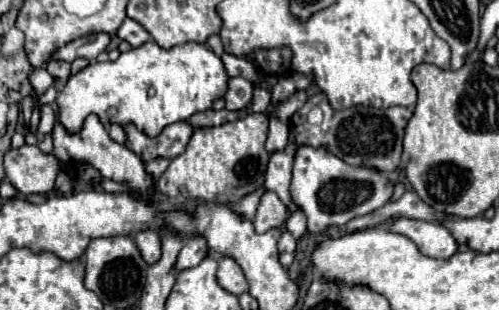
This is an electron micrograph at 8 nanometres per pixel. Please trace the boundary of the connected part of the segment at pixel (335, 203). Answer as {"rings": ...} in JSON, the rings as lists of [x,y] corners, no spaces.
{"rings":[[[299,146],[295,152],[291,198],[305,212],[307,228],[313,234],[321,234],[327,226],[341,226],[355,216],[363,216],[381,208],[389,202],[391,194],[393,184],[375,168],[349,166],[323,146]]]}

